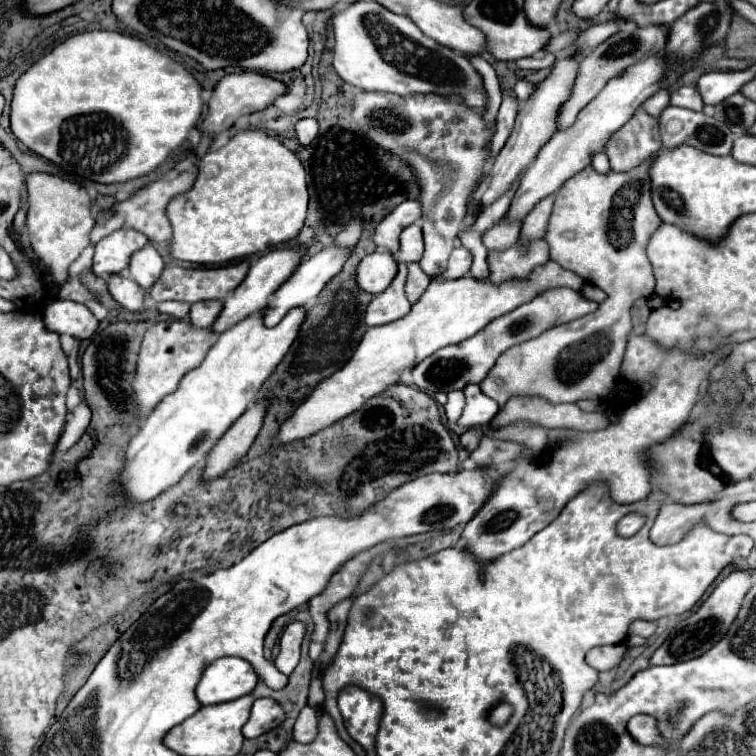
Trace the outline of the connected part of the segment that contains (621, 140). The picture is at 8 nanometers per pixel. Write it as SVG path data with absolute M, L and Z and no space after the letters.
M636 111L630 123L614 133L614 139L606 145L606 155L614 171L626 173L652 157L660 147L662 139L658 133L658 119L644 111Z

